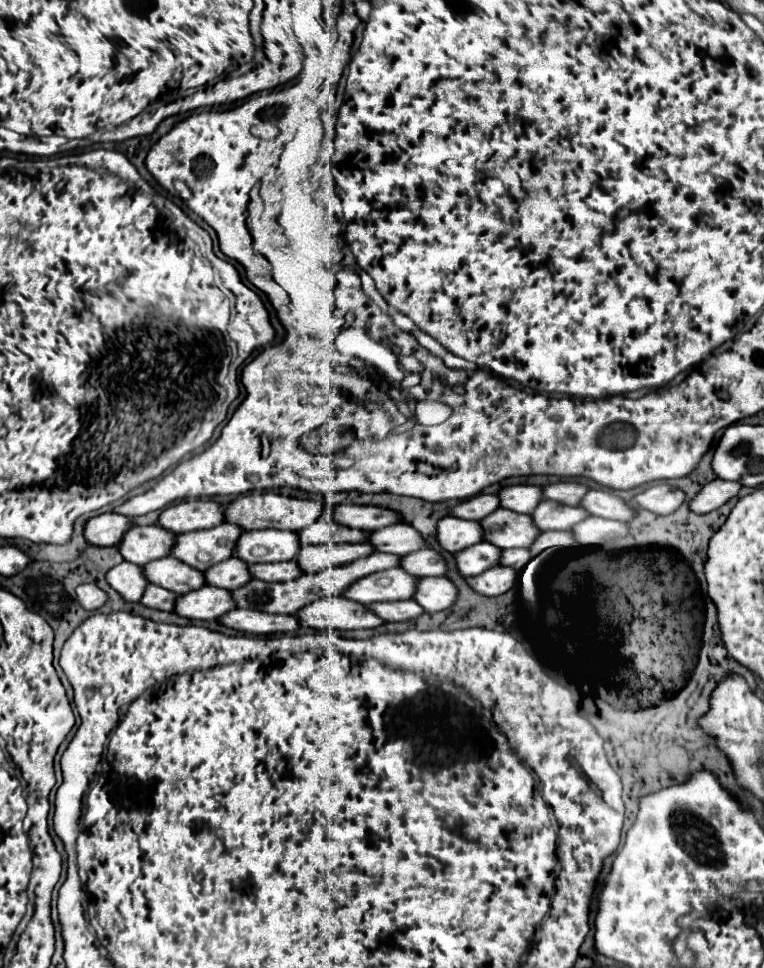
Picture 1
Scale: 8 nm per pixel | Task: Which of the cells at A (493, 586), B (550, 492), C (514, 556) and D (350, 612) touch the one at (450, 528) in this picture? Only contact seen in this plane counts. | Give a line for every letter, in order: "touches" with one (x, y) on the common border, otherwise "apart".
A: apart
B: apart
C: apart
D: apart

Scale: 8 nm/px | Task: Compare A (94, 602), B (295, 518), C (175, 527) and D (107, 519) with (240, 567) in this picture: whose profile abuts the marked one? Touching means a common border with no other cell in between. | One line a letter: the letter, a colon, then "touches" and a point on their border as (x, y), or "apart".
A: apart
B: apart
C: apart
D: apart

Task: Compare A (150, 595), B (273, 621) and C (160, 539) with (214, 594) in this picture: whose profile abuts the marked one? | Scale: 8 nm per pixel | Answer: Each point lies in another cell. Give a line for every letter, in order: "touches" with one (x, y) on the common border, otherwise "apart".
A: touches (174, 602)
B: touches (224, 613)
C: apart

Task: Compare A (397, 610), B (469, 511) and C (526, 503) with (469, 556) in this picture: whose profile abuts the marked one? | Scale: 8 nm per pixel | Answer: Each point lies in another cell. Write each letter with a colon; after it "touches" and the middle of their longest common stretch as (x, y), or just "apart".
A: apart
B: apart
C: apart

